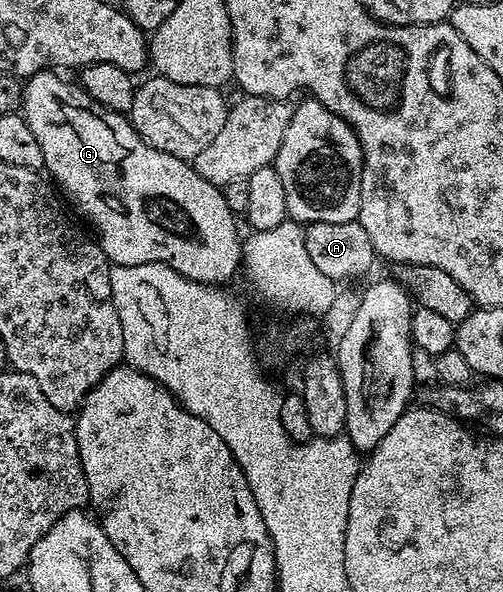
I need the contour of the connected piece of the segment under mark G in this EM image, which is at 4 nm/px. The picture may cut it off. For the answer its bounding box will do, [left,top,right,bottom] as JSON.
[22,71,242,286]

